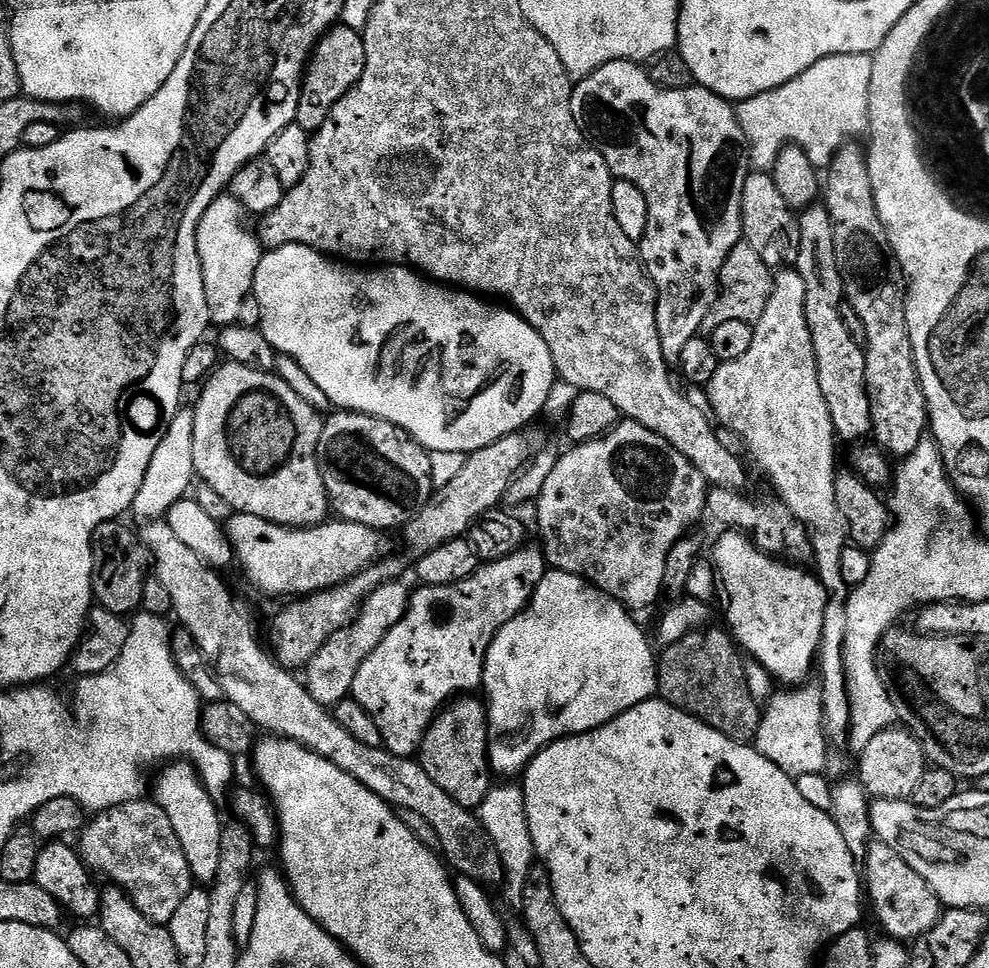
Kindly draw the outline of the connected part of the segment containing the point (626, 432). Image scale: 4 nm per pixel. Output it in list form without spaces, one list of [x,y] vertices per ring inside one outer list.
[[[627,418],[606,435],[569,449],[559,457],[534,504],[547,567],[583,576],[633,613],[644,612],[654,607],[664,592],[670,550],[695,529],[692,527],[700,519],[705,519],[710,485],[685,456],[674,450],[669,440]]]

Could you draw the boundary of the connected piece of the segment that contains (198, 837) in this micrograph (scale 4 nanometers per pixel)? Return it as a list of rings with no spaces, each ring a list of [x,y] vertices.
[[[172,762],[161,767],[159,772],[154,793],[155,802],[170,820],[170,826],[174,826],[178,842],[182,842],[182,854],[186,854],[186,862],[190,862],[193,881],[200,886],[211,886],[218,874],[218,858],[222,858],[220,843],[226,831],[225,825],[220,825],[217,801],[204,789],[204,783],[191,764]]]

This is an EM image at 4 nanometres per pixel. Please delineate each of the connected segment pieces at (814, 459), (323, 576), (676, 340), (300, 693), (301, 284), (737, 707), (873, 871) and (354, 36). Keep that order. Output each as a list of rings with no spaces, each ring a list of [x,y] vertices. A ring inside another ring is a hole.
[[[780,270],[775,273],[772,282],[772,293],[770,294],[768,303],[766,303],[766,310],[763,311],[761,320],[754,325],[754,342],[750,346],[750,350],[746,350],[746,354],[742,354],[742,358],[738,358],[734,362],[721,364],[719,370],[714,374],[712,381],[707,384],[706,392],[708,392],[709,402],[712,403],[712,408],[710,407],[711,415],[718,421],[719,427],[734,430],[734,434],[738,434],[744,439],[748,447],[748,456],[751,459],[756,459],[757,466],[768,475],[769,482],[776,487],[774,489],[775,495],[784,501],[784,505],[808,529],[808,536],[814,546],[815,575],[818,577],[820,583],[824,585],[825,593],[830,594],[824,605],[824,621],[822,622],[820,651],[818,653],[818,672],[820,668],[818,687],[821,694],[821,718],[824,725],[824,736],[829,745],[847,745],[850,740],[852,716],[851,702],[848,698],[848,675],[844,672],[844,631],[846,630],[846,606],[848,605],[850,589],[846,581],[842,578],[842,550],[849,547],[850,541],[848,538],[848,527],[842,518],[842,510],[838,510],[838,502],[836,501],[836,477],[838,475],[838,469],[836,469],[836,444],[838,445],[838,437],[832,425],[830,410],[826,406],[826,398],[822,398],[822,386],[818,386],[818,370],[816,369],[816,359],[814,358],[814,342],[810,338],[810,326],[806,322],[806,282],[802,282],[799,272],[795,270]]]
[[[238,512],[229,515],[226,535],[245,578],[268,596],[307,598],[314,592],[325,592],[346,583],[385,555],[385,533],[381,529],[339,518],[312,528],[283,528],[254,514]]]
[[[615,60],[603,64],[573,87],[570,110],[589,144],[602,154],[613,177],[634,182],[646,194],[650,218],[646,234],[638,242],[638,255],[656,288],[656,326],[662,354],[669,362],[679,361],[690,338],[699,336],[699,326],[720,292],[720,271],[727,255],[742,240],[742,186],[750,171],[750,152],[737,109],[709,88],[666,90],[654,86],[639,63]]]
[[[164,518],[149,520],[143,525],[144,529],[139,529],[138,535],[149,550],[150,560],[154,565],[155,579],[160,580],[166,594],[170,594],[175,619],[180,619],[179,627],[190,634],[190,638],[194,640],[205,658],[212,663],[213,670],[216,671],[216,675],[222,682],[224,699],[229,700],[234,706],[238,706],[238,710],[243,710],[246,718],[250,718],[250,722],[254,722],[257,729],[264,731],[265,728],[268,731],[265,733],[276,738],[295,740],[302,747],[308,748],[311,752],[317,752],[322,758],[334,762],[334,766],[338,766],[338,770],[342,770],[346,774],[350,774],[350,778],[362,782],[362,786],[366,786],[366,790],[378,794],[378,798],[382,798],[393,808],[414,810],[414,814],[426,818],[426,822],[430,822],[430,826],[434,826],[434,834],[438,834],[439,851],[442,853],[447,867],[453,873],[469,876],[471,880],[476,880],[485,886],[503,885],[503,862],[500,860],[499,854],[496,853],[495,846],[489,843],[489,838],[474,815],[473,809],[463,808],[461,804],[454,802],[454,798],[450,798],[450,794],[446,794],[446,790],[442,790],[442,786],[438,786],[438,782],[434,782],[434,778],[430,778],[430,774],[426,774],[426,770],[422,770],[422,766],[415,759],[395,756],[383,746],[378,748],[362,746],[362,742],[350,738],[350,734],[346,734],[346,730],[342,730],[342,726],[338,726],[331,711],[322,707],[318,702],[314,702],[307,687],[301,681],[299,684],[292,677],[295,675],[289,669],[281,667],[269,655],[266,648],[266,653],[264,653],[263,646],[256,641],[256,632],[252,629],[252,620],[248,617],[247,610],[232,597],[231,590],[220,581],[221,573],[213,568],[203,556],[194,554],[194,550],[190,550],[190,546],[184,541],[183,535],[177,529],[175,532],[167,524],[168,522]]]
[[[287,244],[281,248],[274,248],[263,253],[258,262],[257,272],[251,295],[256,298],[260,307],[259,327],[264,337],[274,346],[277,353],[294,358],[306,374],[318,385],[318,390],[326,394],[329,405],[340,410],[361,412],[367,416],[377,416],[386,422],[396,424],[401,430],[414,437],[423,448],[433,452],[462,452],[470,453],[482,450],[512,432],[527,429],[527,424],[536,415],[544,412],[551,387],[557,382],[554,358],[540,337],[540,332],[534,330],[520,313],[508,306],[501,306],[496,302],[489,302],[479,295],[467,290],[457,290],[452,286],[445,286],[407,266],[376,266],[365,270],[360,266],[349,266],[344,262],[337,262],[323,252],[316,252],[301,244]]]
[[[712,627],[686,634],[682,642],[663,649],[658,660],[659,695],[667,704],[718,730],[718,734],[726,734],[739,744],[752,744],[759,730],[761,705],[754,702],[750,686],[746,686],[745,661],[740,660],[735,639],[723,627]]]
[[[879,842],[869,844],[868,852],[862,858],[862,880],[866,885],[867,903],[868,900],[872,903],[873,914],[891,939],[915,942],[938,922],[942,911],[939,898],[926,878],[922,878],[898,850],[890,850],[890,846]]]
[[[342,22],[329,28],[308,58],[304,79],[300,81],[300,101],[298,102],[295,123],[302,126],[302,130],[306,130],[310,134],[316,133],[322,126],[322,122],[326,122],[326,118],[330,116],[330,110],[333,106],[342,102],[344,95],[362,78],[362,70],[366,70],[366,46],[363,35],[357,29],[346,26]]]

